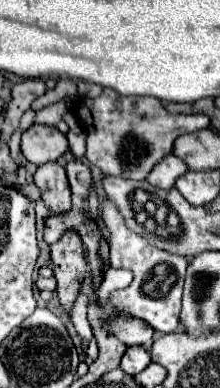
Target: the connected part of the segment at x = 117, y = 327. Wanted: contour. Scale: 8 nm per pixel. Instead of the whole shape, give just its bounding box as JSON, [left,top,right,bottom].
[104,317,154,345]

